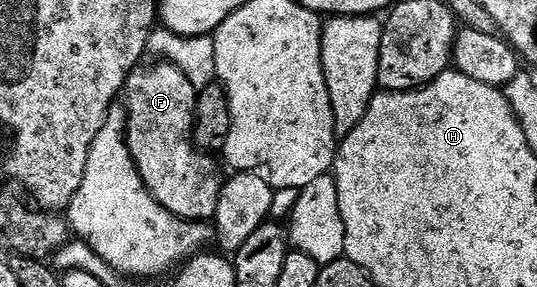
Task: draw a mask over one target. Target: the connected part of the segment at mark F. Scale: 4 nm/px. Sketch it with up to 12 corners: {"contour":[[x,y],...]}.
{"contour":[[129,72],[126,143],[149,194],[211,221],[222,177],[192,143],[198,89]]}

